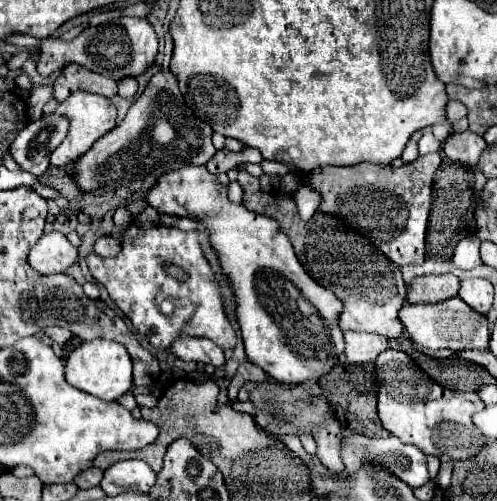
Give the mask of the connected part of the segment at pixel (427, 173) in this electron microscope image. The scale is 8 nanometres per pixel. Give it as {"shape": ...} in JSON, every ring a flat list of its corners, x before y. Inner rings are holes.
{"shape":[[426,154,416,158,410,164,404,164,400,168,392,166,380,166,372,162,362,162,356,166,324,166,316,168,308,174,300,174,304,184,310,184,314,190,322,194,320,210,326,214,336,214,346,222,352,222,352,228,358,230,362,236,370,238,394,264,422,264,426,254,426,226,428,226,428,214,432,204,432,176,440,166,440,154]]}

